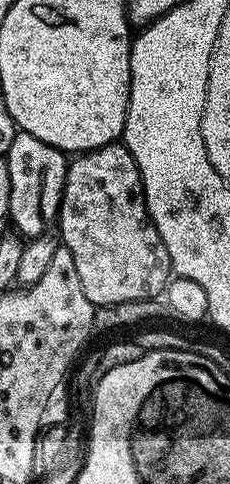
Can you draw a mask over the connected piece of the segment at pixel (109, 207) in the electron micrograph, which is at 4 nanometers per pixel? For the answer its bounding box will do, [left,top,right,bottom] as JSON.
[56,143,172,307]

